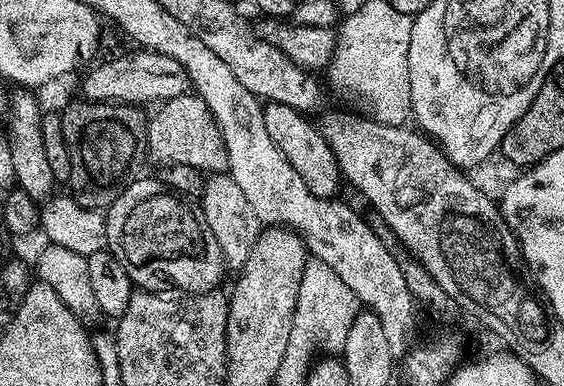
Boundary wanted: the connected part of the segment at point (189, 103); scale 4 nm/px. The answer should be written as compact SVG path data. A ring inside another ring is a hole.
M188 91L177 98L170 98L156 108L156 113L146 122L147 144L150 156L164 161L164 166L188 164L200 171L215 171L221 165L224 152L223 136L207 104L194 92Z

